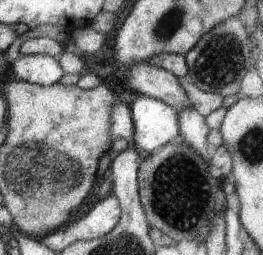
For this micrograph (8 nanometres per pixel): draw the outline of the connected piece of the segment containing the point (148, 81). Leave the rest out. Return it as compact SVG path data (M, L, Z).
M146 62L136 64L134 68L127 70L126 79L128 86L132 90L136 90L138 95L162 100L179 112L186 108L194 108L187 90L184 89L180 78L176 77L174 73L156 68Z

